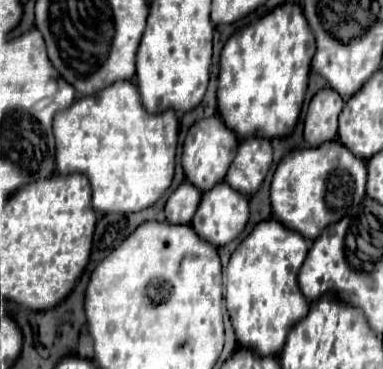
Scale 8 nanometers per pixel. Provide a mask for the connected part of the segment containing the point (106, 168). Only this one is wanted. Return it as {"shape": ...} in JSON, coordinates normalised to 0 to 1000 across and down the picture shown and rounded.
{"shape":[[[300,220],[243,257],[201,268],[138,322],[149,377],[149,463],[227,474],[243,512],[243,566],[264,577],[342,577],[399,556],[446,501],[457,469],[467,322],[452,295],[384,306],[347,220]]]}

